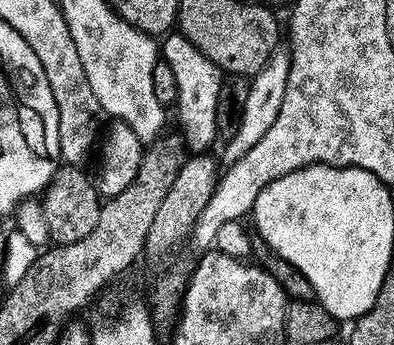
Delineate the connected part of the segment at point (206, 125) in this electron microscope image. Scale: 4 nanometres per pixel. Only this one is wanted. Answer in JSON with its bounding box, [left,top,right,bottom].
[162,30,222,154]

